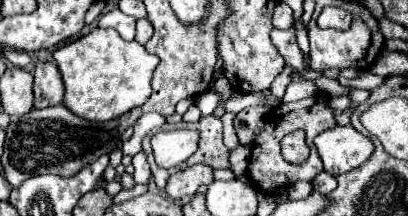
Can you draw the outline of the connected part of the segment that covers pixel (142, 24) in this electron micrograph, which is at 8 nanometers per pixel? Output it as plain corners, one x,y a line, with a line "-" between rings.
147,17
143,19
137,19
137,35
135,35
135,41
145,45
153,35
153,25
147,21

